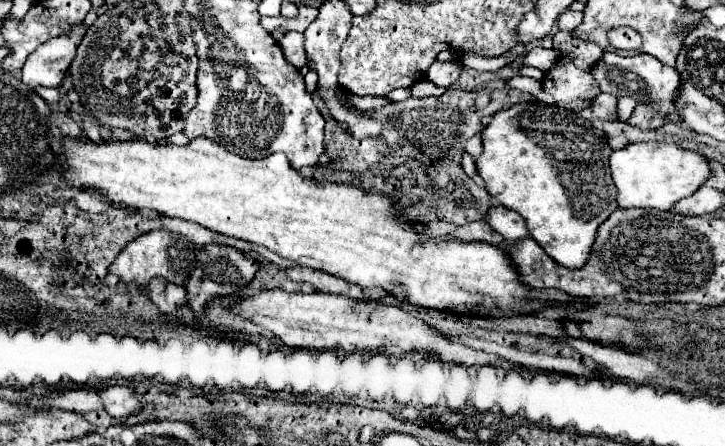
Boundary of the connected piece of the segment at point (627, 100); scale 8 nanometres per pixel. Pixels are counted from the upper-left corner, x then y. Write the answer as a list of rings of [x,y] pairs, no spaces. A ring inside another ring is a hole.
[[[620,97],[618,99],[618,117],[622,121],[626,121],[632,115],[634,107],[636,107],[636,99],[634,97]]]

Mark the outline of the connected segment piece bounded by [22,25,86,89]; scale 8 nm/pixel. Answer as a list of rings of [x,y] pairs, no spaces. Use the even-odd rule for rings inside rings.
[[[76,25],[70,33],[64,33],[52,41],[40,45],[22,67],[22,81],[36,87],[58,87],[62,83],[64,71],[70,67],[72,57],[76,55],[76,47],[84,37],[84,27]]]

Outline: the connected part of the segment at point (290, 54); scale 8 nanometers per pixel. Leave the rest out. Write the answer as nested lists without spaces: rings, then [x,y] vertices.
[[[287,32],[280,41],[280,47],[285,59],[297,69],[306,65],[306,52],[304,50],[304,35],[299,32]]]

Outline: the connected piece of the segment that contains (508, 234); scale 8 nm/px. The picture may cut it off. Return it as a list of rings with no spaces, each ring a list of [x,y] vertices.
[[[492,205],[488,211],[488,223],[494,231],[498,231],[506,243],[516,243],[528,237],[528,227],[524,217],[520,217],[516,211],[502,207],[502,205]]]

